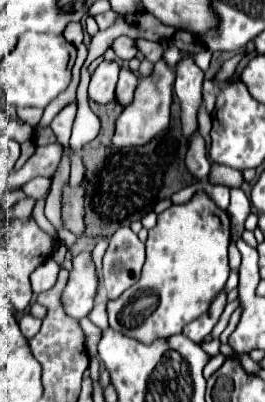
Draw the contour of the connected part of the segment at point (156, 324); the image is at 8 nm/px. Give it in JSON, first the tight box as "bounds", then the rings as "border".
{"bounds":[107,192,229,344],"border":[[[203,192],[195,194],[187,204],[173,204],[161,212],[157,226],[149,230],[145,242],[147,260],[139,282],[117,300],[107,302],[109,328],[143,344],[179,334],[185,324],[207,310],[215,292],[225,286],[229,276],[229,234],[229,214]]]}

